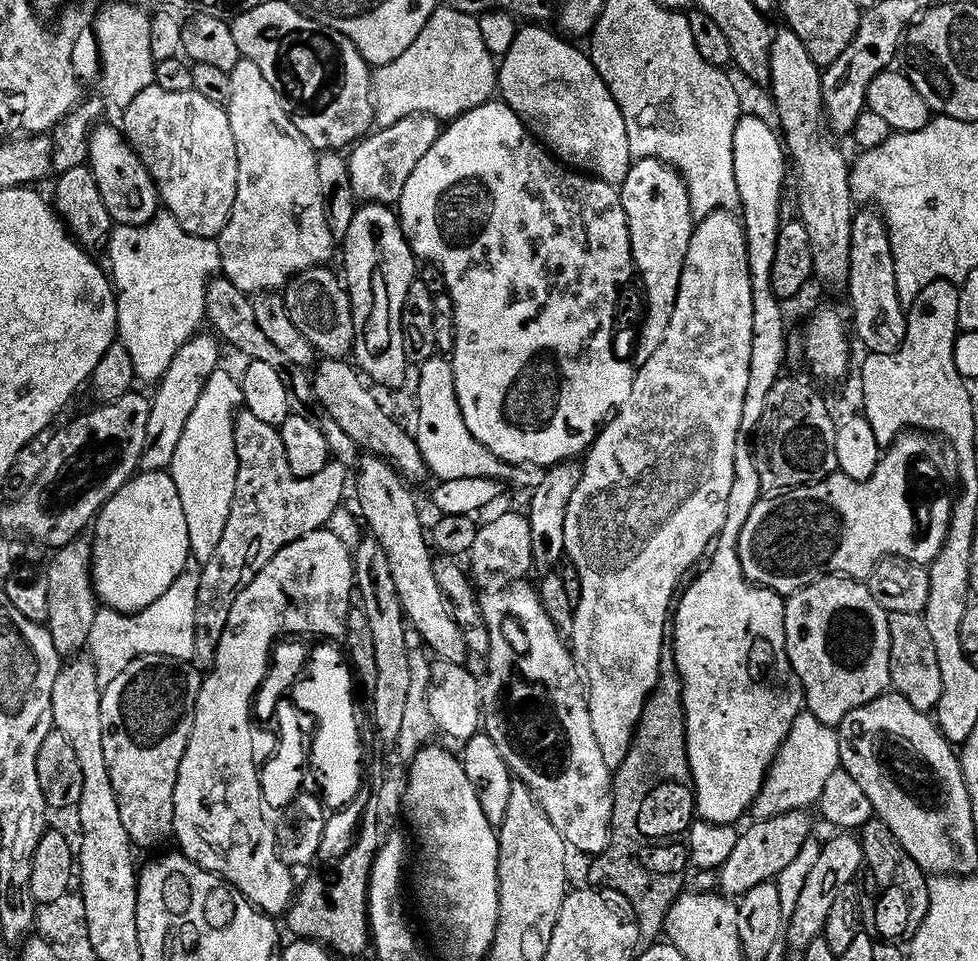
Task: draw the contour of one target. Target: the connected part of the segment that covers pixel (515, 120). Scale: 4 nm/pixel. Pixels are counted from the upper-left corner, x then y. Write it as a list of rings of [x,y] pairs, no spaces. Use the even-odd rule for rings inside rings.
[[[489,102],[462,114],[441,131],[438,142],[430,146],[430,154],[426,154],[426,158],[418,162],[414,174],[410,174],[410,182],[406,182],[406,190],[402,190],[398,215],[400,225],[404,227],[404,237],[412,248],[412,255],[421,261],[429,260],[437,264],[448,283],[446,288],[455,308],[456,330],[456,345],[453,346],[450,359],[458,406],[462,410],[462,418],[466,418],[466,430],[470,430],[470,434],[474,434],[474,438],[478,438],[478,442],[482,442],[482,446],[486,446],[486,450],[490,450],[490,454],[498,457],[503,464],[547,470],[556,464],[583,457],[595,444],[604,425],[619,412],[626,398],[630,398],[637,374],[637,369],[631,363],[628,365],[612,353],[612,335],[616,332],[616,307],[620,304],[620,291],[634,280],[630,226],[619,191],[605,180],[569,170],[537,141],[509,104]]]

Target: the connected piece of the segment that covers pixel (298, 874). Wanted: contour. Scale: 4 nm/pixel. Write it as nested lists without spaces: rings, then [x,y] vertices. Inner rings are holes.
[[[321,530],[311,532],[306,538],[302,538],[298,542],[294,542],[290,546],[286,546],[273,560],[260,571],[258,578],[254,578],[254,582],[250,582],[250,586],[246,586],[246,590],[242,590],[242,594],[238,594],[238,602],[234,602],[234,610],[230,610],[230,622],[226,622],[226,634],[222,634],[222,646],[218,646],[218,654],[216,655],[216,664],[207,673],[206,679],[200,686],[200,697],[196,703],[196,717],[194,718],[194,730],[190,734],[190,742],[186,746],[186,754],[182,758],[182,766],[178,770],[178,782],[174,790],[174,833],[175,843],[180,843],[179,851],[188,859],[193,860],[199,868],[205,868],[208,872],[212,872],[215,876],[219,876],[221,880],[232,885],[237,892],[241,892],[244,897],[252,903],[255,908],[260,909],[265,916],[269,918],[283,917],[285,913],[292,907],[296,893],[299,892],[301,885],[308,880],[310,875],[309,867],[302,865],[285,865],[280,860],[279,850],[277,848],[277,833],[274,831],[273,825],[268,825],[268,812],[260,803],[266,800],[260,794],[248,794],[240,792],[240,784],[246,788],[248,786],[256,788],[262,782],[262,772],[252,772],[252,741],[249,740],[248,732],[248,700],[252,694],[252,689],[256,688],[256,684],[260,682],[260,676],[263,676],[264,667],[267,666],[270,658],[269,643],[273,636],[279,632],[288,632],[293,638],[316,638],[312,636],[325,636],[325,641],[340,642],[345,639],[348,634],[348,616],[354,608],[354,556],[346,546],[342,544],[329,530]]]

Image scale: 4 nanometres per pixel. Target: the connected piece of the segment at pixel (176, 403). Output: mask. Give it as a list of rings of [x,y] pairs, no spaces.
[[[204,335],[193,336],[182,350],[178,350],[174,362],[170,362],[170,370],[166,370],[155,389],[156,396],[151,397],[152,409],[150,422],[146,422],[146,446],[142,450],[140,472],[167,472],[171,469],[178,441],[186,431],[186,422],[190,422],[190,414],[194,414],[194,406],[198,406],[202,390],[206,390],[206,382],[210,382],[210,374],[221,367],[221,341],[215,335]]]

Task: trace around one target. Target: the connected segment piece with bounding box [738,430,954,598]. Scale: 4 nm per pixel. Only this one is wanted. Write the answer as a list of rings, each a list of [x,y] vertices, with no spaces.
[[[905,430],[896,437],[891,447],[881,455],[878,470],[869,480],[851,480],[849,476],[837,474],[817,484],[811,484],[809,488],[793,488],[783,494],[773,495],[771,498],[762,498],[758,502],[758,506],[754,506],[754,511],[750,513],[746,526],[742,526],[742,534],[738,542],[738,556],[745,576],[752,585],[760,585],[761,588],[779,592],[782,597],[787,598],[792,593],[801,592],[808,585],[815,584],[817,580],[825,576],[846,576],[849,580],[867,581],[881,560],[889,558],[909,560],[915,564],[931,566],[938,558],[940,551],[944,549],[944,543],[948,537],[948,527],[952,521],[952,506],[954,503],[954,496],[951,496],[952,488],[948,485],[947,478],[936,476],[936,472],[932,468],[944,468],[947,466],[948,460],[950,464],[950,456],[946,451],[946,444],[943,439],[919,430]]]

